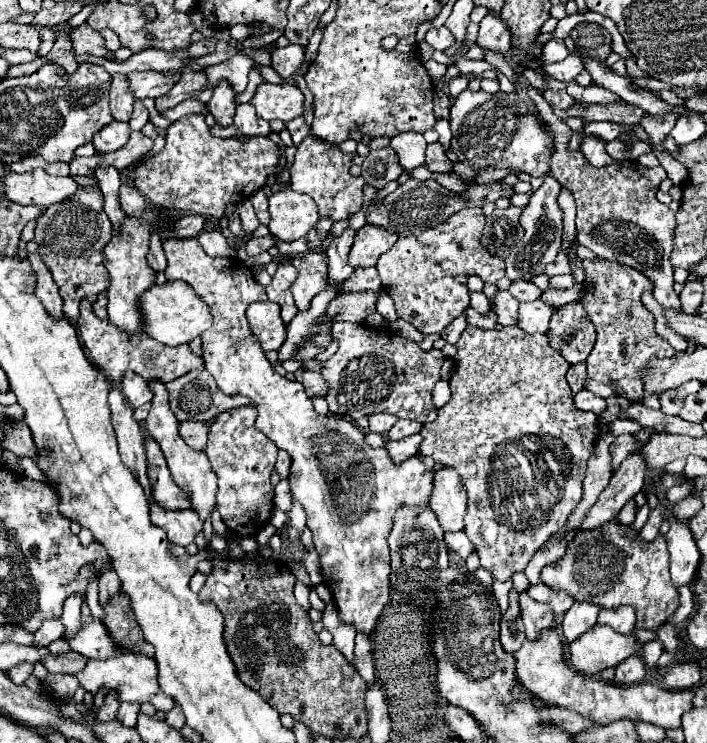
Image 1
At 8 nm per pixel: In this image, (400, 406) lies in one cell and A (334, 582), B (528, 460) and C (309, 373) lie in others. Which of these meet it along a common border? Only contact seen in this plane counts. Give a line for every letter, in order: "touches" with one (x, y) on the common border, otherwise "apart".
A: touches (341, 416)
B: touches (432, 421)
C: touches (324, 379)

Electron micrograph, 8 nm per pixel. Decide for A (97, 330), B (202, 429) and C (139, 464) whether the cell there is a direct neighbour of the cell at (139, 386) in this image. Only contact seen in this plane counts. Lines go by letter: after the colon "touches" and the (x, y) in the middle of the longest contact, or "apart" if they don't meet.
A: touches (134, 373)
B: apart
C: touches (124, 397)

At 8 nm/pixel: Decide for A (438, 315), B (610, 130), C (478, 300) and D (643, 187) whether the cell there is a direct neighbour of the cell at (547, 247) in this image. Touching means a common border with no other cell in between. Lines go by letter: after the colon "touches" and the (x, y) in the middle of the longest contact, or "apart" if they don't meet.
A: touches (505, 267)
B: apart
C: apart
D: touches (555, 178)

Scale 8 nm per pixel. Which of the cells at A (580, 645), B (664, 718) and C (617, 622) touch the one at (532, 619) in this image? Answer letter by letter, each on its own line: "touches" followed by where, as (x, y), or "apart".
A: apart
B: touches (538, 632)
C: apart

